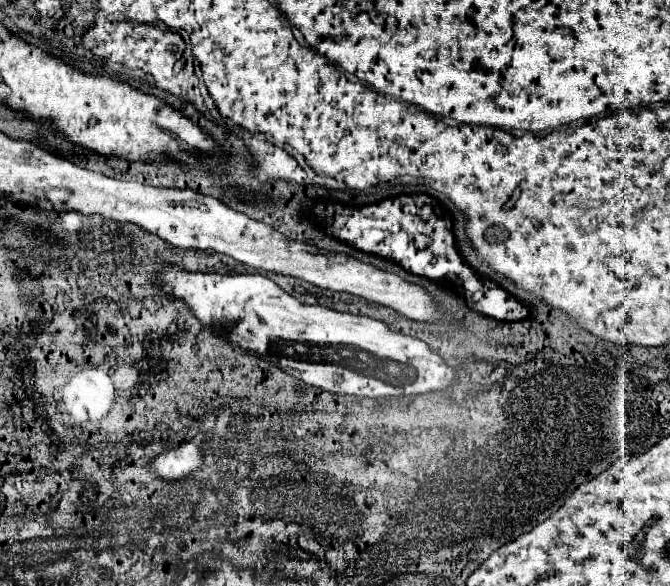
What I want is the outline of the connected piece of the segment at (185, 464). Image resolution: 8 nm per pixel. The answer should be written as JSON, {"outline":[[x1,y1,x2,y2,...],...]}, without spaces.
{"outline":[[205,437,203,443,181,443,175,447,175,451,165,451,163,455,155,457,151,467,163,479,177,481,187,473,195,473,197,469,203,467,203,453,201,453,203,445]]}

